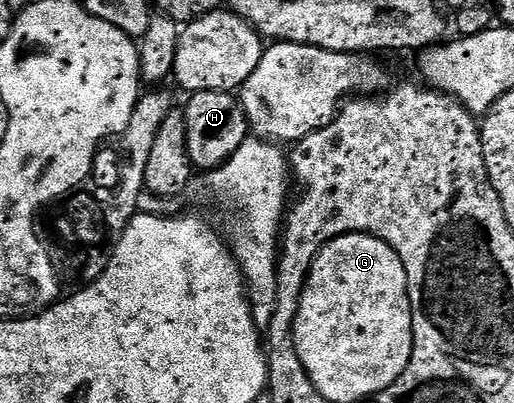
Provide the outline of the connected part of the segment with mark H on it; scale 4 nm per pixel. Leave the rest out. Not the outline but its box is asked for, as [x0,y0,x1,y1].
[185,91,249,173]

